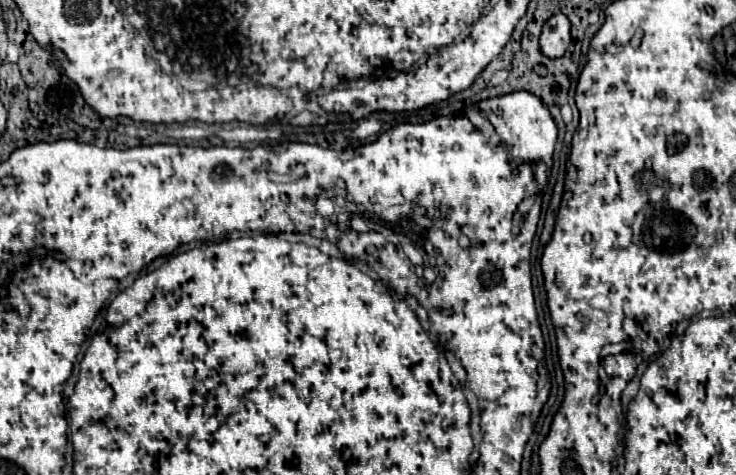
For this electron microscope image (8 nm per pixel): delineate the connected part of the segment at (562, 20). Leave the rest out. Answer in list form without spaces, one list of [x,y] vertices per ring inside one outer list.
[[[554,14],[542,28],[540,48],[548,58],[560,58],[570,46],[570,20],[564,14]]]

